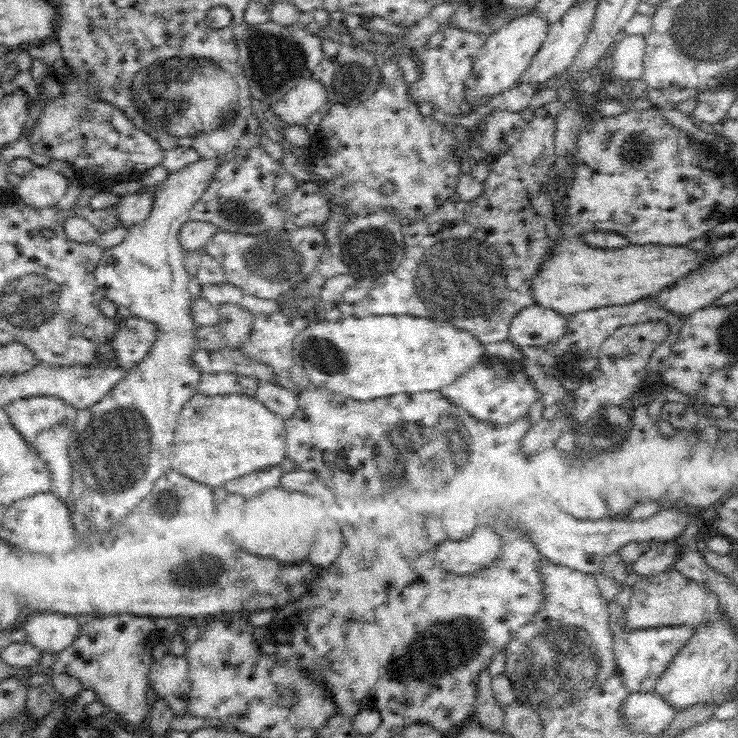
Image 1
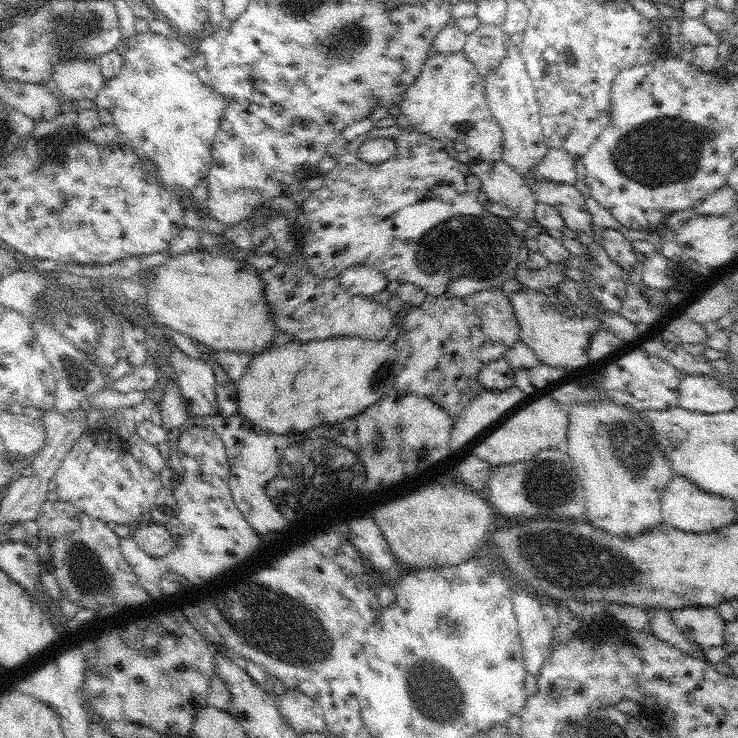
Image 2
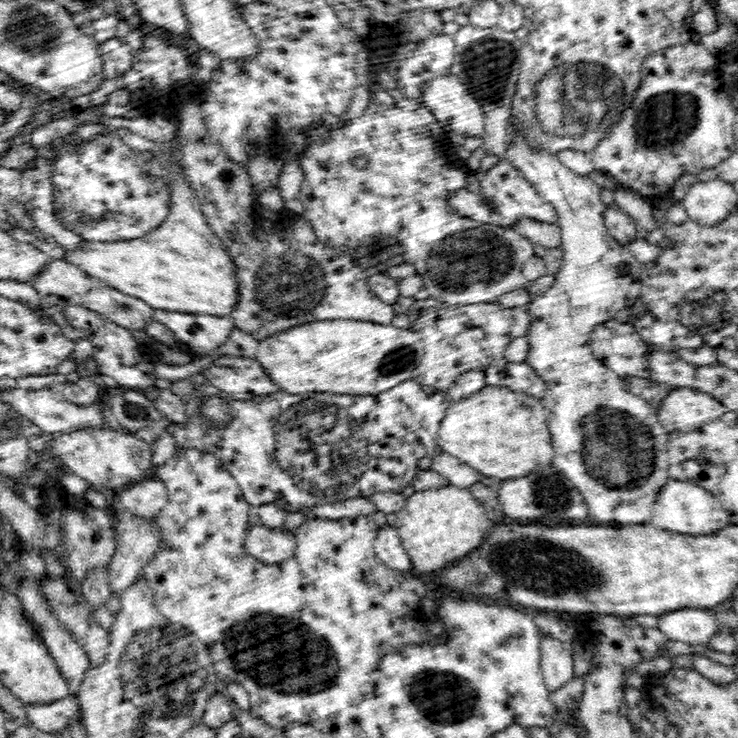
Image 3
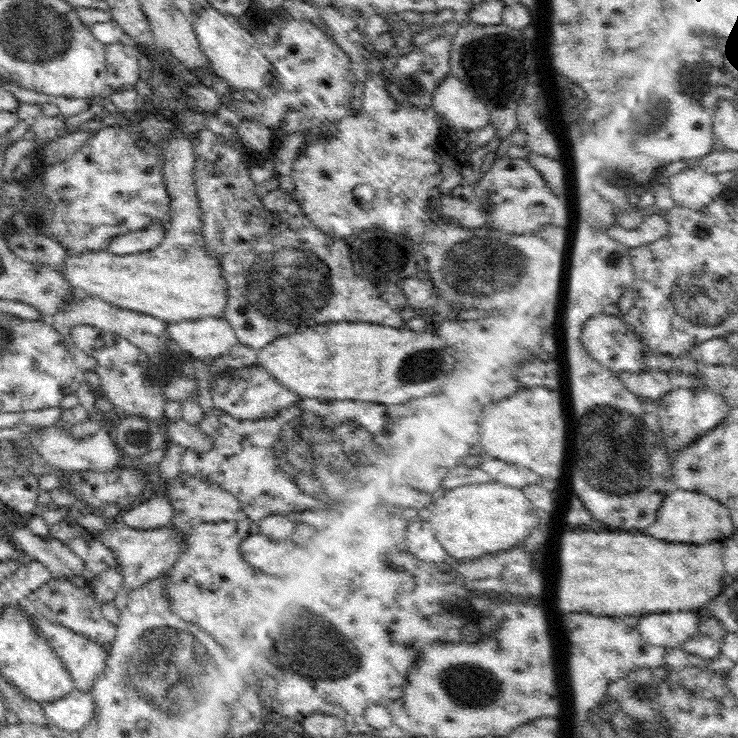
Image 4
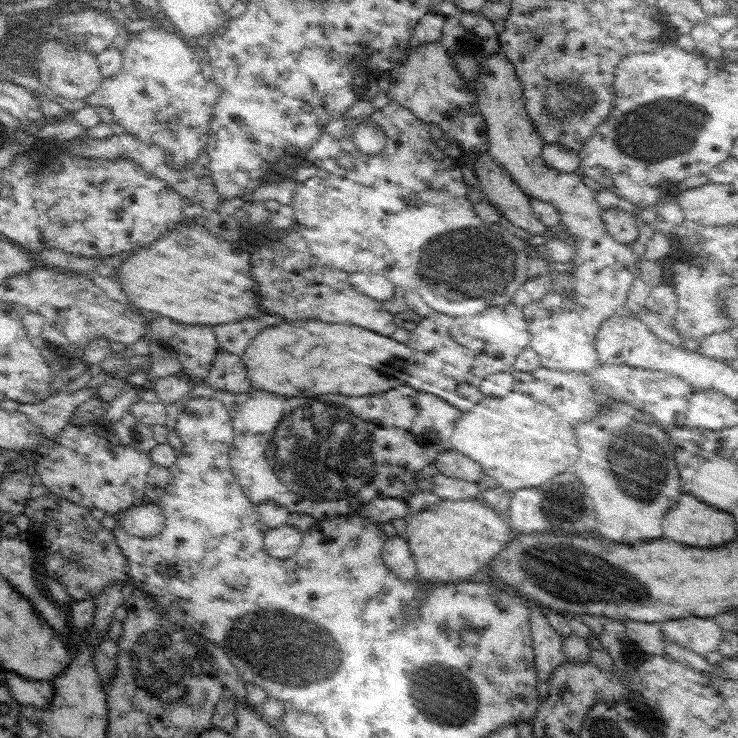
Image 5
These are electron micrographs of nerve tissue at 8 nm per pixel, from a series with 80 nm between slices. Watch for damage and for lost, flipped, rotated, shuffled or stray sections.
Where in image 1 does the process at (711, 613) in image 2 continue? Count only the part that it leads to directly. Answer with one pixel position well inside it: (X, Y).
(52, 633)

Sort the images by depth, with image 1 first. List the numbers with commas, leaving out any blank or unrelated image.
1, 4, 3, 5, 2

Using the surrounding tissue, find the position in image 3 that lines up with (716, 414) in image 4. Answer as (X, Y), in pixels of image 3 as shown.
(710, 412)

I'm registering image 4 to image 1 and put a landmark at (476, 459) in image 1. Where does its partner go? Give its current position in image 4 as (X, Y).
(272, 464)

